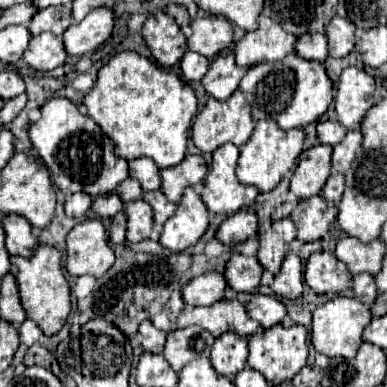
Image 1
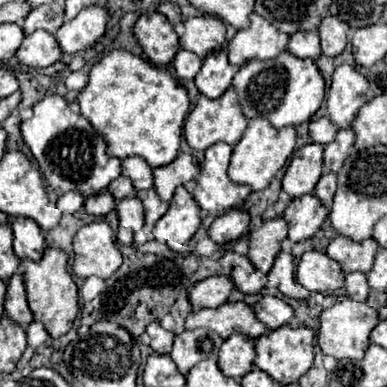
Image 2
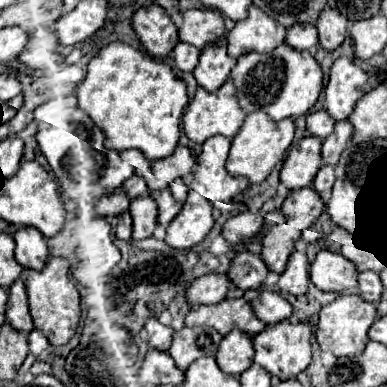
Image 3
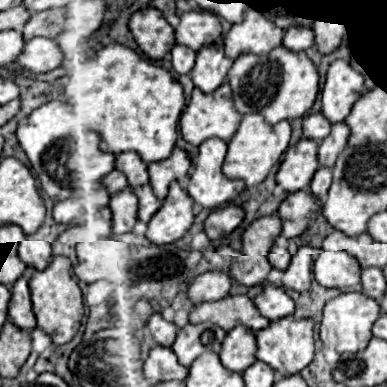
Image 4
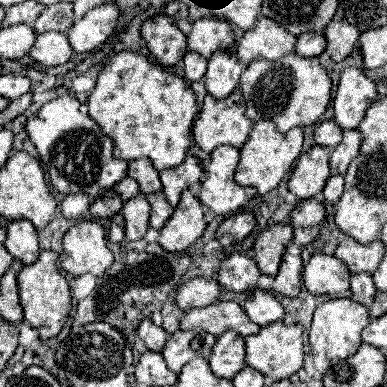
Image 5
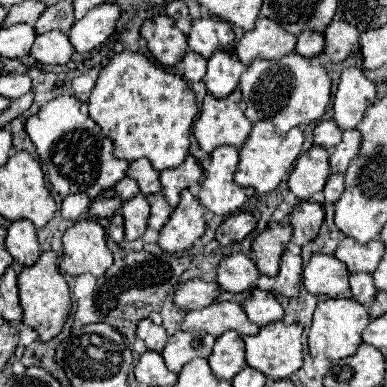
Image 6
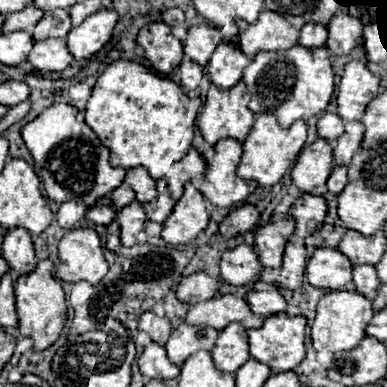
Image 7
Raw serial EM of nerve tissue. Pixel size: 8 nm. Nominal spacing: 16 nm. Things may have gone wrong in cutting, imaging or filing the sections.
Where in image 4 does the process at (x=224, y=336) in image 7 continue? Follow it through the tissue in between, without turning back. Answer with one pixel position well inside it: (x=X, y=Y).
(x=238, y=352)

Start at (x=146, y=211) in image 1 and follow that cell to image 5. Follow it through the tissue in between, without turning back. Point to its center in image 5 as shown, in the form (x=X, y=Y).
(x=137, y=212)

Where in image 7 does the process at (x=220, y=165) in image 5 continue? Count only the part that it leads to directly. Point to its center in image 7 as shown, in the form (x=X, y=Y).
(x=223, y=187)

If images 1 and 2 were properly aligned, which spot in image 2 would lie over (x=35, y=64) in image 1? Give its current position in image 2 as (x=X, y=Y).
(x=27, y=62)

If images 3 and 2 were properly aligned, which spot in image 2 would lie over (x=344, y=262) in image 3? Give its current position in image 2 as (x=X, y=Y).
(x=329, y=262)

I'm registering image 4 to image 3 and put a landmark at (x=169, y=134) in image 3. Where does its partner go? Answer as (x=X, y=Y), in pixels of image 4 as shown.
(x=166, y=136)

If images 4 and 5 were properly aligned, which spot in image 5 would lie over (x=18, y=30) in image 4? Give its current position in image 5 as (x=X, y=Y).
(x=28, y=24)

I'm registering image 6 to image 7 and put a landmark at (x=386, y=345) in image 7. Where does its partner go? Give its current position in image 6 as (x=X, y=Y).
(x=382, y=353)

